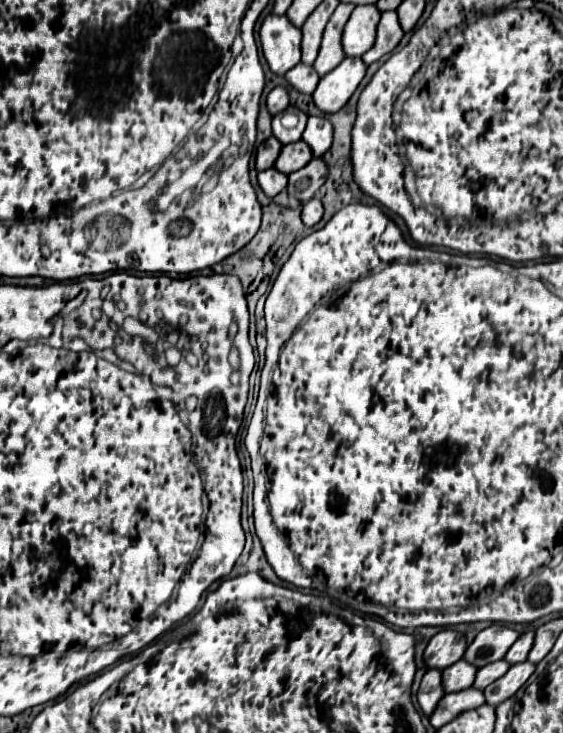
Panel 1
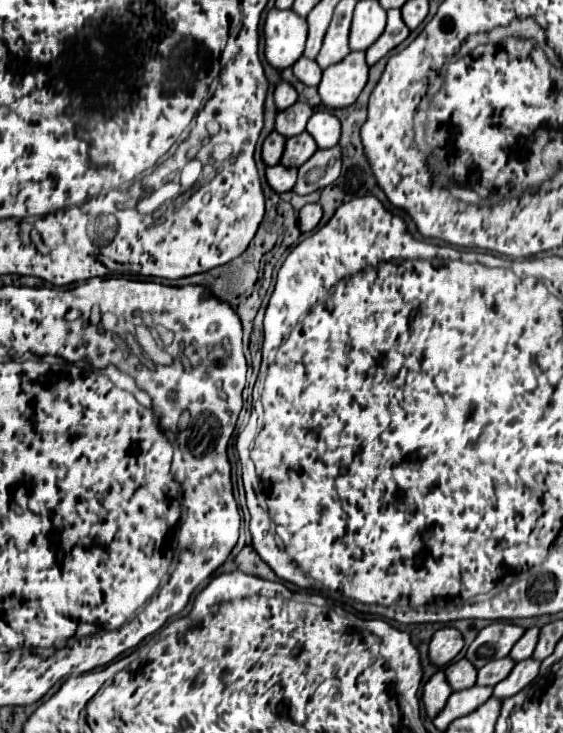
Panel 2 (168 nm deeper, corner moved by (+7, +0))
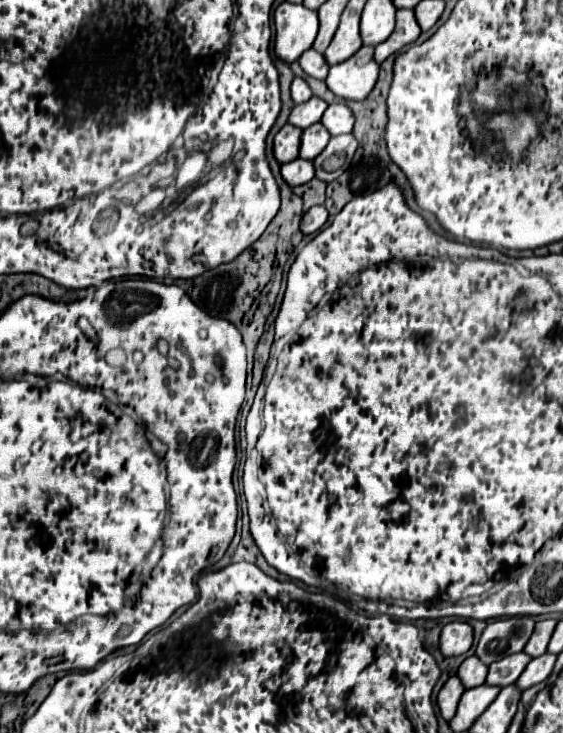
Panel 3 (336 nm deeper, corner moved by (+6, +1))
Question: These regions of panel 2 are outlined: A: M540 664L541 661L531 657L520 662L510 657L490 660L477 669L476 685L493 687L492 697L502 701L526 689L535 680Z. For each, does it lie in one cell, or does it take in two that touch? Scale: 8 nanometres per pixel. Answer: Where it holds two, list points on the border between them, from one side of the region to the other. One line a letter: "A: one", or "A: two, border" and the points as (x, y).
A: two, border (517, 662), (507, 675), (493, 687)

